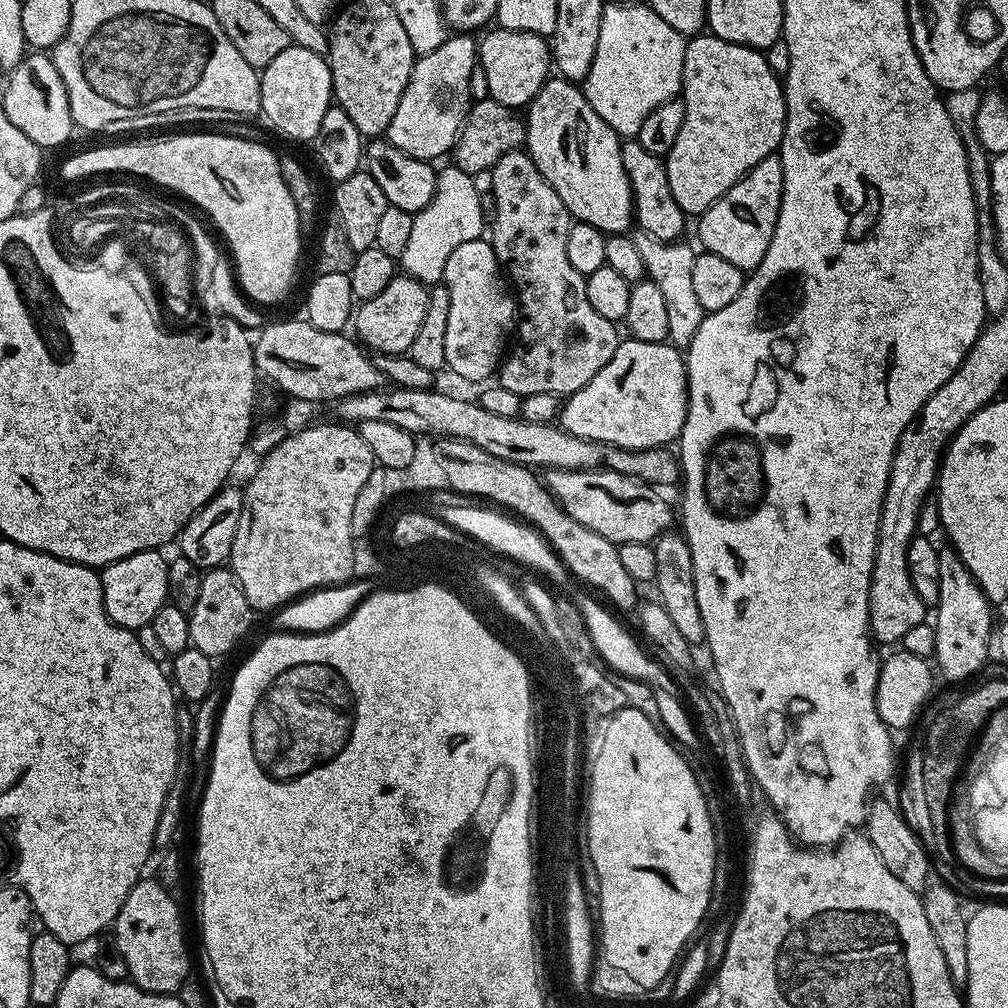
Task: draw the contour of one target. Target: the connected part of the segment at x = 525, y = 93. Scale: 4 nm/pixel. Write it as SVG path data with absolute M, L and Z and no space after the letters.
M499 26L493 29L478 40L478 62L486 70L489 97L507 108L523 109L550 79L553 62L549 41L529 32L511 32Z

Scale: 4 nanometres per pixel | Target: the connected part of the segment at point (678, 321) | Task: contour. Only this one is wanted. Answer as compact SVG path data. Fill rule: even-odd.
M644 234L635 241L641 254L647 279L653 280L662 290L662 298L666 302L666 326L668 340L676 346L686 346L698 334L698 326L706 315L702 302L698 302L698 294L694 294L694 262L697 253L685 242L669 242L655 240L653 236Z

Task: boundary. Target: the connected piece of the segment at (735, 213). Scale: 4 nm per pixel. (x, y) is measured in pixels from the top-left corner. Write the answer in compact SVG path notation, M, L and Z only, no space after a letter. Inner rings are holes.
M779 155L767 156L741 176L729 192L711 204L699 217L696 232L700 235L701 249L712 252L726 262L734 262L744 273L751 273L766 258L766 250L778 222L780 203L784 193L784 171Z

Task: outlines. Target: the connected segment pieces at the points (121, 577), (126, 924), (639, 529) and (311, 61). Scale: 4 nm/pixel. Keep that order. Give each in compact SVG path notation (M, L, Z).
M160 550L150 552L139 552L130 554L130 558L122 558L113 564L104 565L100 572L100 581L102 582L102 594L104 595L104 605L106 614L114 623L123 628L139 630L151 625L154 614L163 604L169 603L168 599L168 560L165 553Z
M159 879L139 880L116 915L114 943L122 958L126 958L131 983L147 992L176 994L188 976L188 944L184 941L180 908L168 892L171 891Z
M550 468L543 473L542 479L576 522L594 530L594 534L602 534L602 538L617 546L626 542L652 544L657 536L673 527L673 505L671 508L653 485L635 480L633 476L623 476L609 468Z
M289 46L260 72L260 112L292 140L315 141L322 118L333 104L332 72L327 59L314 54L314 50Z

